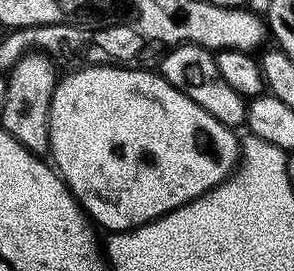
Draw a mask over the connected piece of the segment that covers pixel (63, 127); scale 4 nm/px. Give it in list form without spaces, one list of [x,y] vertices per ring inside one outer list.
[[[92,64],[90,67],[84,68],[69,74],[68,77],[66,74],[55,88],[53,107],[51,108],[51,152],[49,157],[59,176],[67,182],[80,205],[86,209],[88,217],[100,230],[108,229],[108,234],[114,235],[145,227],[173,211],[201,199],[209,191],[213,191],[221,183],[228,181],[231,174],[238,169],[241,156],[240,134],[236,130],[225,127],[225,123],[213,119],[213,115],[209,115],[209,111],[197,107],[197,103],[193,103],[193,99],[181,95],[181,91],[177,91],[177,87],[170,85],[158,72],[146,73],[143,69],[137,69],[141,67],[120,67],[118,64]]]

